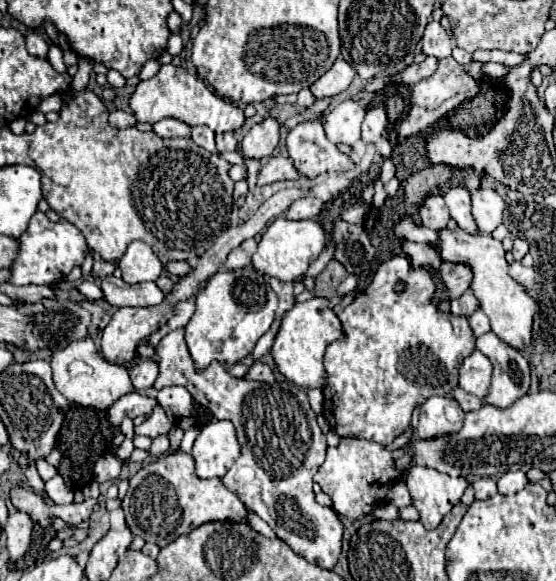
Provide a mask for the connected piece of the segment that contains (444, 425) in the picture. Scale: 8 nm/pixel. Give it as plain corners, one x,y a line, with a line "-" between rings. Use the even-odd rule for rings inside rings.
432,396
420,406
418,438
438,438
454,434
464,424
464,410
456,400

